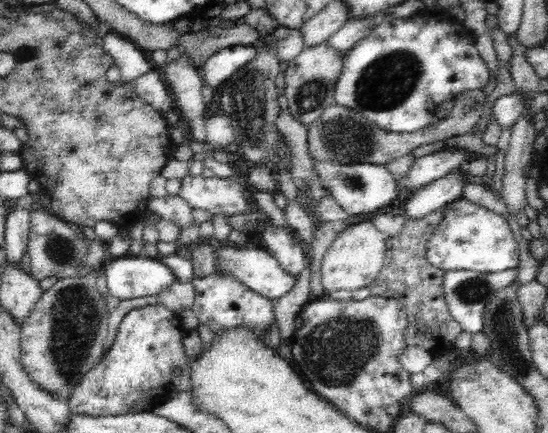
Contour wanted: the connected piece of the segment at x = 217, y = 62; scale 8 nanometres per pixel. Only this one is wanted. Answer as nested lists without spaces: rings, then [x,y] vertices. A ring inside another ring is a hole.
[[[253,45],[233,46],[214,53],[203,64],[203,83],[213,89],[221,87],[233,73],[244,67],[257,55],[257,48]]]

